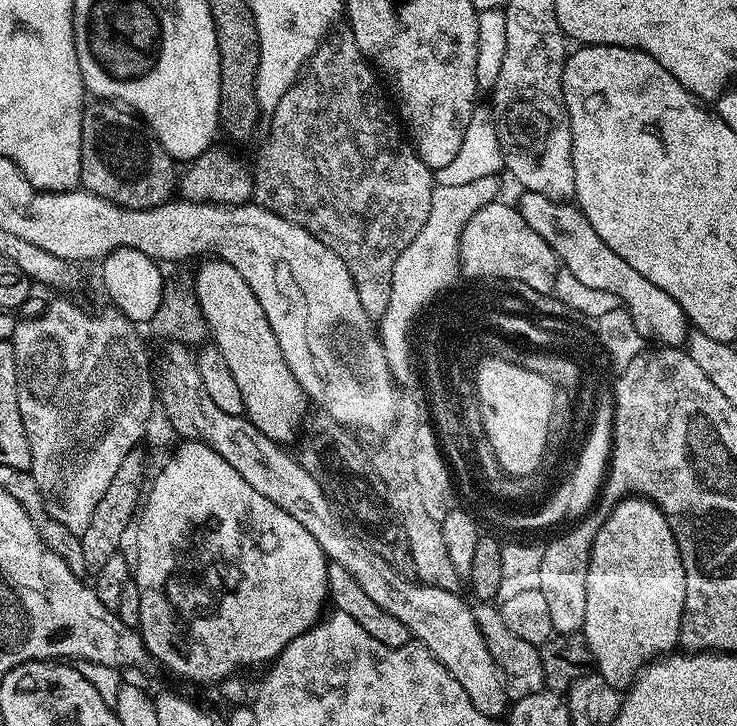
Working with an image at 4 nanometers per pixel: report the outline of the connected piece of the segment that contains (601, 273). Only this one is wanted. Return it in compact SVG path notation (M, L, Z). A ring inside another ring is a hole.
M521 191L519 195L518 211L526 218L526 226L552 247L557 261L568 268L574 278L579 278L586 286L594 286L594 290L610 290L610 294L617 296L630 318L634 318L634 326L638 326L638 334L642 334L645 341L660 346L680 346L687 341L690 325L682 306L678 306L666 290L658 290L650 278L642 278L630 262L622 262L622 258L598 238L598 230L590 226L575 203L551 200L546 194L533 192Z

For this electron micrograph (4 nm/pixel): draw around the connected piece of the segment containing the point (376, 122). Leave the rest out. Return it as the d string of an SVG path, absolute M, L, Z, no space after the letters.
M336 30L325 36L316 53L305 64L304 71L300 73L296 83L290 86L290 90L286 90L286 94L282 94L278 106L270 114L269 120L272 121L268 124L268 137L265 138L264 145L261 146L254 167L251 169L252 195L255 203L260 207L269 208L274 214L302 226L302 230L314 234L314 238L318 238L318 242L322 242L327 248L337 249L354 282L354 290L358 290L358 302L362 302L362 310L366 310L366 314L373 322L379 322L382 314L386 314L386 305L390 302L390 278L394 274L394 262L398 262L398 254L402 254L402 250L406 250L406 246L414 242L418 230L426 226L426 218L430 215L434 172L426 166L426 162L422 162L422 158L412 146L411 139L406 135L397 113L388 105L389 97L386 95L386 88L376 69L368 63L362 50L358 50L358 42L354 42L351 31L343 31Z

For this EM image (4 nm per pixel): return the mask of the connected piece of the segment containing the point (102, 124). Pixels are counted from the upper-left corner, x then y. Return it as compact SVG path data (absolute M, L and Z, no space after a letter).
M96 100L85 107L80 171L83 191L130 210L153 208L173 199L178 188L175 167L177 165L168 151L145 131L141 121L129 109L110 100Z

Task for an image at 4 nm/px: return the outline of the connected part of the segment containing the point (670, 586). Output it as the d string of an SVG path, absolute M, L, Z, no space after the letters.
M629 496L619 500L614 507L605 515L604 524L598 530L598 534L592 543L592 549L588 555L588 569L586 570L586 586L584 587L584 627L582 635L586 646L590 646L592 655L592 664L595 671L610 686L617 690L628 690L637 676L648 667L649 664L659 661L665 654L671 653L680 643L680 627L684 617L684 607L686 606L686 570L684 569L684 560L678 550L678 542L670 530L670 522L662 514L662 510L652 500L646 500L643 496Z

